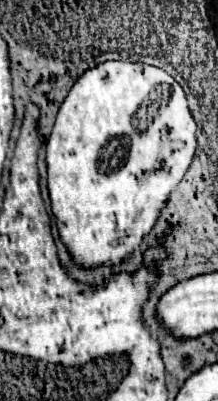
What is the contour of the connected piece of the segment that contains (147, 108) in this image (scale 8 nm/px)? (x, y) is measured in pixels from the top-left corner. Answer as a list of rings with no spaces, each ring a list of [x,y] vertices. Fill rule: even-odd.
[[[106,61],[100,63],[96,69],[86,71],[86,75],[82,75],[82,79],[78,79],[78,83],[74,83],[74,87],[70,89],[68,97],[64,99],[52,135],[48,139],[48,193],[50,193],[50,203],[52,203],[52,213],[56,217],[56,227],[60,233],[60,241],[66,245],[70,257],[74,263],[86,267],[86,269],[94,269],[100,265],[120,265],[122,261],[126,261],[134,249],[142,243],[142,239],[154,229],[158,217],[160,217],[160,209],[166,205],[170,193],[176,189],[176,185],[182,181],[186,169],[192,163],[194,151],[196,151],[196,123],[190,115],[190,109],[186,105],[186,97],[182,87],[162,69],[158,67],[150,67],[150,65],[142,65],[142,63],[130,63],[130,61]]]

